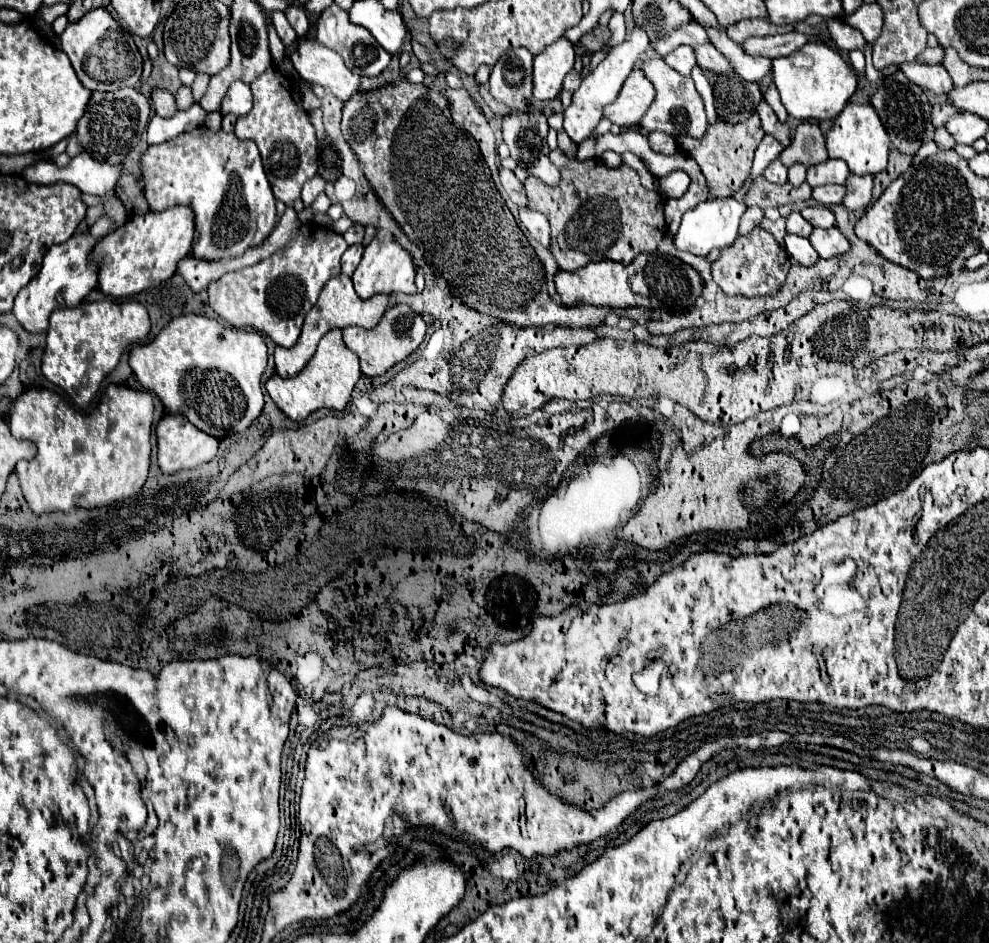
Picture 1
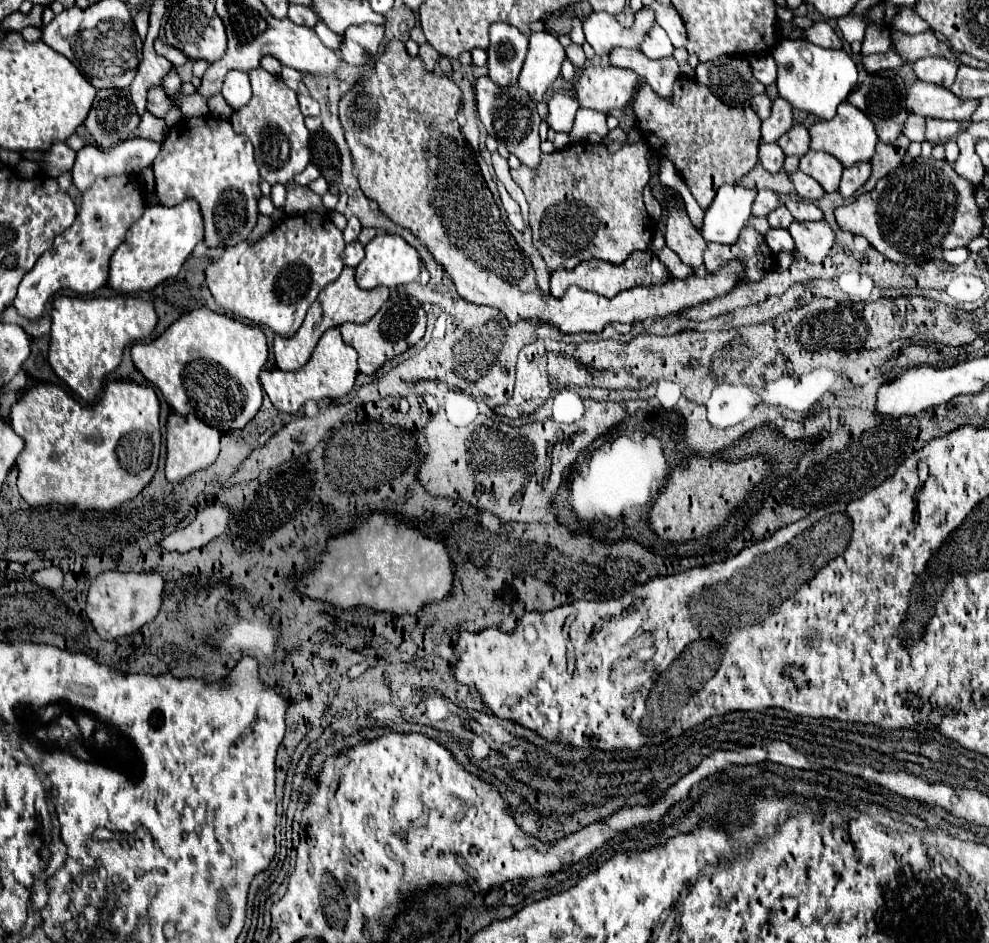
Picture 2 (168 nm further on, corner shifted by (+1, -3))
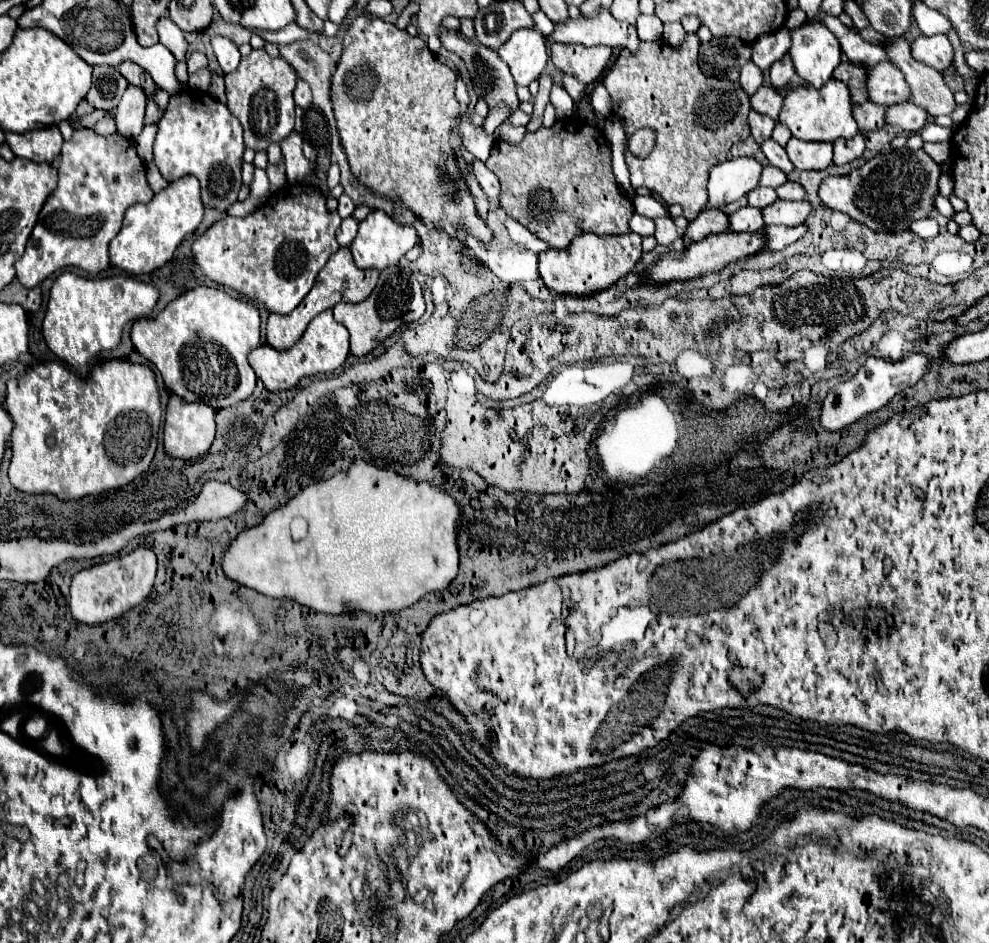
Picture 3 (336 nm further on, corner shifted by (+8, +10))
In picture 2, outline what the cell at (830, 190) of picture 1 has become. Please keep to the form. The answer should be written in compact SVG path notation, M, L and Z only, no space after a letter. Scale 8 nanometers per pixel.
M792 171L788 173L790 181L794 183L794 189L798 193L800 199L808 199L808 201L816 201L818 197L824 195L824 189L818 185L818 181L814 181L812 177L808 177L802 171Z

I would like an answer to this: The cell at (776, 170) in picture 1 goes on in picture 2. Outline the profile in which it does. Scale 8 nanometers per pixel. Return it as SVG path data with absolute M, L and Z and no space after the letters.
M760 143L760 163L770 171L770 173L778 173L784 165L784 153L780 149L778 143Z

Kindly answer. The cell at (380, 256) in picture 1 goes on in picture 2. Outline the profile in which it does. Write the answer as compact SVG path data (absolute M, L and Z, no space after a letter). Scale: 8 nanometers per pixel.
M380 233L364 249L366 249L366 255L360 261L360 265L356 267L356 281L362 289L374 289L374 287L380 287L380 285L400 287L400 285L408 285L408 283L418 279L418 273L422 269L420 255L400 235Z

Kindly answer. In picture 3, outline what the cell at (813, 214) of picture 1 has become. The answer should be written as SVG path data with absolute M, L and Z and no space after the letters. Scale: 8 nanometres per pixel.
M787 182L779 186L775 192L781 200L805 200L805 188L797 182Z

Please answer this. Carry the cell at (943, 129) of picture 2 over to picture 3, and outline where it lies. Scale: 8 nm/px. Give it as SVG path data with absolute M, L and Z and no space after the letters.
M901 102L895 106L887 108L887 124L899 126L905 132L919 132L925 128L929 116L927 112L923 112L923 108L915 108L915 104L911 102Z

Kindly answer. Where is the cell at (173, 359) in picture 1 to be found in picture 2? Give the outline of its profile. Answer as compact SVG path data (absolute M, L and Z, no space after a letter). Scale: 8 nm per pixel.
M198 307L174 321L174 325L170 325L170 329L166 329L166 333L162 333L158 339L134 345L132 359L138 371L162 391L168 405L176 413L188 415L196 411L196 417L200 421L216 427L220 433L242 429L262 405L262 387L258 383L258 373L268 359L268 345L260 325L248 325L228 315L214 313L208 307Z

